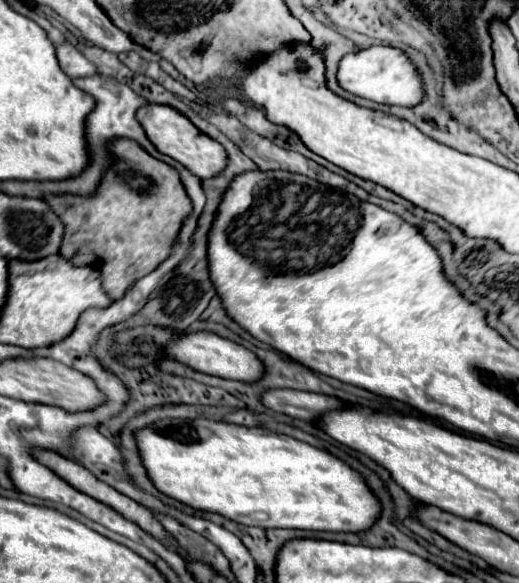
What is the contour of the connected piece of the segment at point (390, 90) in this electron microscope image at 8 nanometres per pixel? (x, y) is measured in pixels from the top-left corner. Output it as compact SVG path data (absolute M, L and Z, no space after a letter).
M375 45L355 53L349 53L339 63L337 73L339 85L359 97L371 99L375 103L399 105L399 107L415 107L423 101L423 79L419 75L417 65L409 59L409 55L397 47Z

